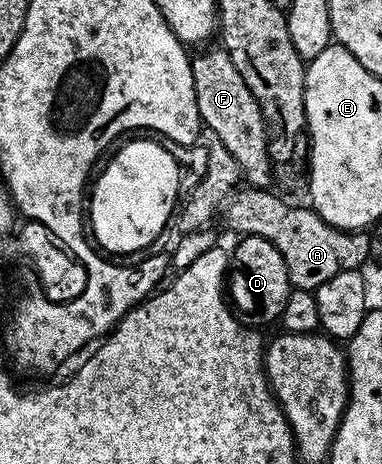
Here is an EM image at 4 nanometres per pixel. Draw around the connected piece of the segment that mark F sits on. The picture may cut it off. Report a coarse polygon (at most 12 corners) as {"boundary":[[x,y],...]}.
{"boundary":[[220,46],[191,60],[204,127],[246,185],[273,175],[265,119]]}

